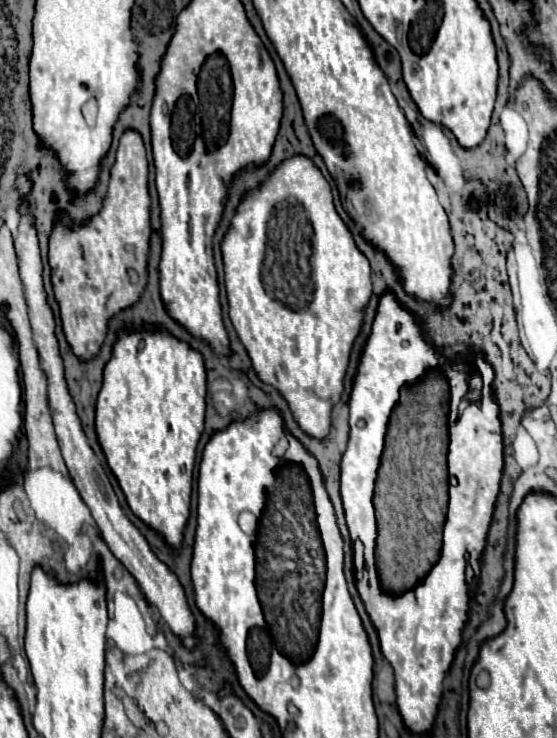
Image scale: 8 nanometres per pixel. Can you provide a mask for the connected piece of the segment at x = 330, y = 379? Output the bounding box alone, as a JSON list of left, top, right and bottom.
[222,155,372,441]

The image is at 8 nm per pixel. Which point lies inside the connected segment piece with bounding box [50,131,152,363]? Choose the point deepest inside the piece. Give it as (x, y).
(113, 249)

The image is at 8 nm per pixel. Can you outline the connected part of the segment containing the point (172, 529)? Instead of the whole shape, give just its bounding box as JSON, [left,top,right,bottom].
[96,331,206,551]

